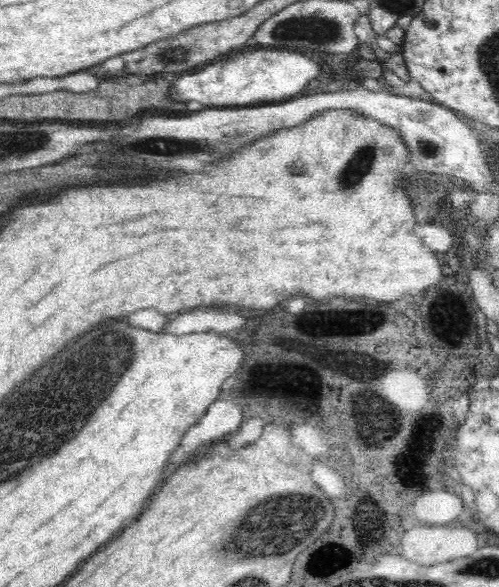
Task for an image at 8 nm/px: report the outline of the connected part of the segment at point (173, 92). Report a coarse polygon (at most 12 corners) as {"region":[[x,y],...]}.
{"region":[[258,50],[172,76],[172,102],[280,103],[320,74],[312,54]]}

